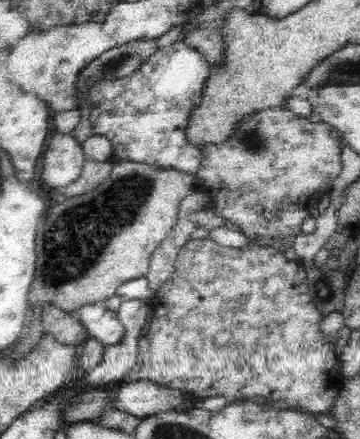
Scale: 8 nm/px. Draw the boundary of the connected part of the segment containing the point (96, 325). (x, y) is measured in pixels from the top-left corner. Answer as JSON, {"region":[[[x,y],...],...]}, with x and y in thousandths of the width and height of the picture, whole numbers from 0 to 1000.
{"region":[[[292,690],[239,692],[211,715],[250,768],[264,768],[289,790],[333,779],[344,745],[325,713],[300,706]]]}

